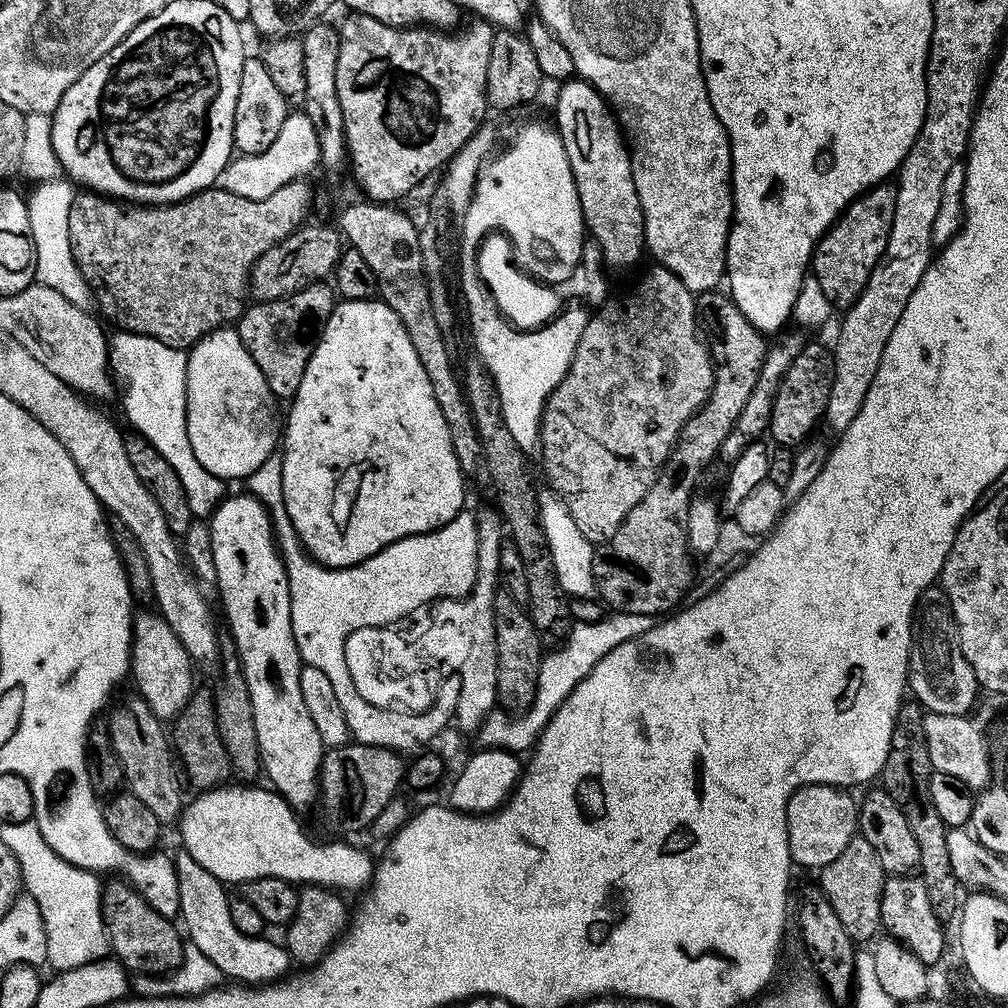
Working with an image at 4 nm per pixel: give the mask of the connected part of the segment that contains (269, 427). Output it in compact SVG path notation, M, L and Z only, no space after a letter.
M225 326L214 330L192 345L185 359L182 383L187 406L188 440L193 447L195 458L210 471L210 474L215 474L226 482L232 482L234 478L247 479L266 458L277 451L280 428L278 424L276 426L274 418L274 408L270 398L272 389L266 382L261 368L246 350L240 333L235 327Z

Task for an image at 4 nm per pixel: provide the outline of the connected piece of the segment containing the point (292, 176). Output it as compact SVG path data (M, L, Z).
M289 111L286 122L282 122L282 130L278 130L278 138L262 150L257 156L237 155L228 161L228 167L222 173L222 186L234 194L242 194L242 198L261 200L270 198L274 190L282 190L290 182L307 177L320 164L320 146L316 137L316 128L303 111Z

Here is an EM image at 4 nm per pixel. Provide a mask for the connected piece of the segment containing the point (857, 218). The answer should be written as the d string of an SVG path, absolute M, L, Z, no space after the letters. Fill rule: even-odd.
M892 182L875 184L858 199L852 200L846 210L824 232L812 252L810 276L818 280L833 309L847 310L862 294L870 274L888 245L890 226L894 226L894 206L898 206L896 185Z

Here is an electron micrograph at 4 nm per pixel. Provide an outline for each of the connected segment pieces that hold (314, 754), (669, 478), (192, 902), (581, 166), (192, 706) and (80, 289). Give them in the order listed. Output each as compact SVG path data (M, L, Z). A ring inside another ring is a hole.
M250 494L243 495L229 495L221 500L210 517L216 571L215 587L220 588L224 616L228 619L228 628L232 631L233 642L236 643L234 652L240 658L240 670L244 673L244 681L250 694L263 775L268 775L267 783L282 795L292 808L301 810L307 804L317 803L320 763L324 760L326 749L322 738L318 738L314 722L310 722L306 702L302 702L302 661L292 633L290 586L284 569L284 557L278 551L276 537L272 531L272 517L268 515L260 500L256 500Z
M713 290L701 292L696 296L697 321L701 325L712 324L708 328L708 336L706 332L706 343L712 353L713 365L715 365L712 392L708 396L708 401L688 419L686 426L682 426L676 445L673 446L654 486L650 486L646 498L642 498L642 502L638 502L638 506L634 506L634 510L630 510L630 514L626 514L622 526L618 526L618 530L614 530L614 534L605 544L595 545L592 554L590 571L592 571L593 578L596 579L596 588L600 591L599 599L609 609L616 612L642 614L653 618L663 617L665 614L671 613L685 599L685 593L694 583L691 560L693 557L690 555L686 539L688 505L694 496L692 476L702 475L704 467L712 459L717 459L720 456L721 446L734 430L734 426L738 422L738 414L742 414L742 406L746 406L746 398L750 398L750 390L754 390L754 382L758 382L758 374L762 370L764 355L768 352L765 333L759 332L748 321L746 314L742 314L742 310L738 310L731 295L721 292Z
M185 850L175 853L174 863L178 882L180 883L180 898L182 901L182 912L186 917L192 919L192 929L186 932L187 939L198 950L206 954L211 962L229 981L239 982L244 986L259 986L273 983L285 975L284 968L276 964L272 956L263 956L260 953L261 937L247 936L235 931L228 920L228 897L229 893L225 885L220 882L214 874L198 864Z
M573 78L559 85L555 131L564 143L574 174L574 186L584 215L584 227L598 242L609 269L628 268L645 255L644 215L634 186L632 158L626 137L607 100L586 80Z
M197 687L193 691L192 697L186 702L183 710L176 715L175 721L171 725L170 743L175 755L178 757L179 763L182 765L183 775L186 777L186 780L186 775L188 775L189 782L196 787L196 790L219 788L227 781L224 779L229 779L232 776L230 758L226 754L226 746L222 746L222 738L218 734L218 726L216 725L216 701L211 687L209 689Z
M64 178L37 183L33 187L36 189L33 190L32 197L29 195L26 200L30 230L36 251L36 280L50 286L50 290L58 290L58 294L62 294L62 298L66 298L74 306L87 309L94 300L92 290L84 280L83 274L78 270L74 262L74 254L70 250L68 223L70 222L70 206L74 188L67 179L64 179L65 181L62 179Z

